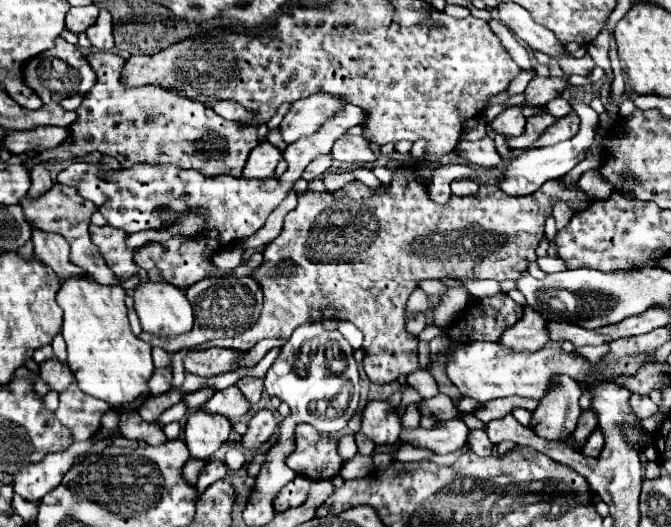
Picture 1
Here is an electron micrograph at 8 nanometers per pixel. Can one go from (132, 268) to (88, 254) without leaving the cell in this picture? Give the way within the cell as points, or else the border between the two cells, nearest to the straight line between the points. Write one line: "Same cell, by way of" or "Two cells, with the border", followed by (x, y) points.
Two cells, with the border (92, 223), (89, 226), (89, 234), (93, 244), (100, 250), (101, 256), (105, 259), (111, 272), (122, 281)

